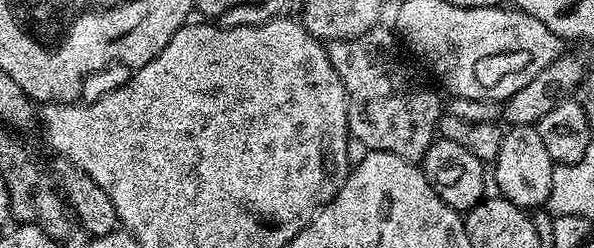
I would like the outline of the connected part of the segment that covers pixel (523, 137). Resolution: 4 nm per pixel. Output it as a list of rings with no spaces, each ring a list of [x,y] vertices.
[[[514,124],[501,137],[499,154],[491,164],[491,179],[497,184],[497,192],[505,200],[526,210],[537,210],[548,205],[553,181],[555,161],[547,154],[539,130],[531,124]]]

